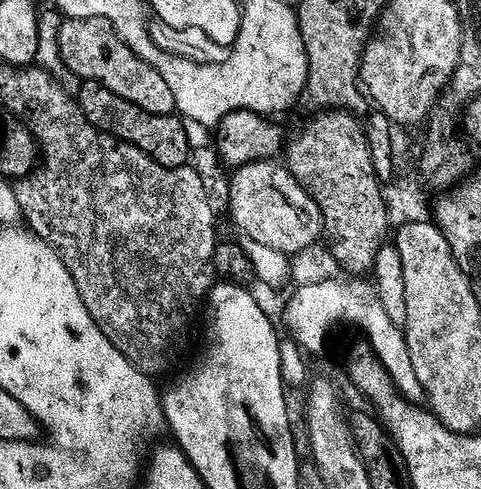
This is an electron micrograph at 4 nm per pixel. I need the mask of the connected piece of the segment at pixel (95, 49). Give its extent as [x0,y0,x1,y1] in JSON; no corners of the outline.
[59,17,176,118]

